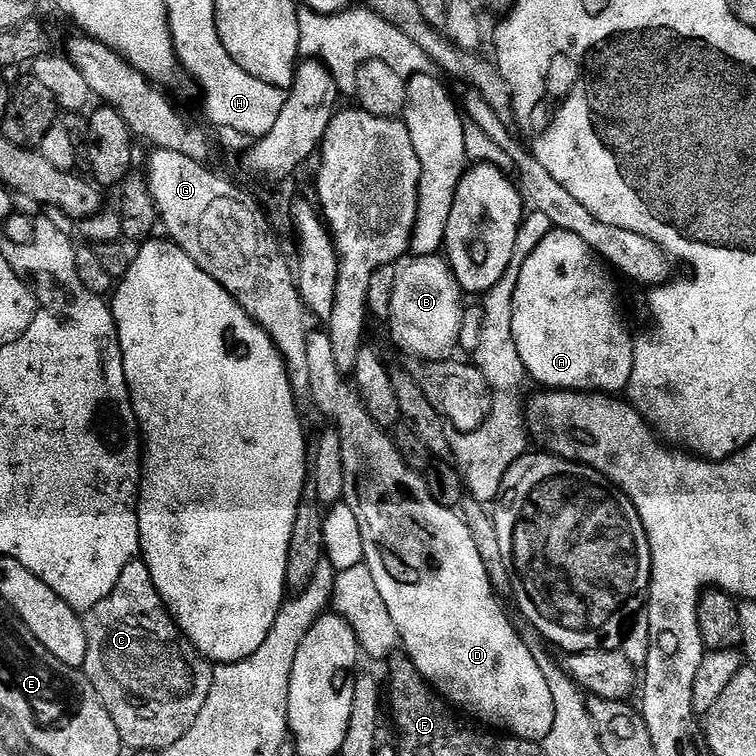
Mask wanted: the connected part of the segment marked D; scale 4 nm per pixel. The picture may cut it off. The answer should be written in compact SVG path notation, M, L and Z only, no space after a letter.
M313 331L308 338L308 353L310 365L310 386L312 387L312 400L320 407L320 412L328 420L333 420L335 431L340 433L340 441L344 447L344 469L346 470L346 486L344 487L343 503L354 510L354 518L358 518L358 530L362 530L362 546L364 547L364 563L368 565L370 575L378 585L378 594L382 594L382 602L386 602L386 610L390 610L390 618L394 618L394 626L398 626L400 644L403 651L412 659L414 666L422 673L425 680L436 689L437 693L449 705L455 706L461 713L469 712L473 721L487 726L492 730L516 736L520 740L534 740L542 742L546 734L550 734L550 726L554 726L554 697L550 694L550 686L546 686L546 678L542 678L542 670L538 670L538 662L534 662L534 654L526 646L526 642L516 631L516 625L504 613L504 608L499 604L497 593L493 591L490 578L487 576L486 566L478 554L472 533L467 528L463 519L453 509L438 506L428 489L427 479L417 469L411 468L404 461L400 449L396 447L393 437L385 429L380 428L373 420L369 420L368 411L362 402L356 385L338 366L334 358L334 346L330 346L330 338L327 331Z

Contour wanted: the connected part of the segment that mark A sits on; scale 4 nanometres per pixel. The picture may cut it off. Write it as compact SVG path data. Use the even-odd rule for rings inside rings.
M549 230L538 250L526 258L514 294L514 342L529 377L548 390L571 390L593 394L620 394L627 389L634 370L634 336L628 333L616 284L596 251L578 234Z

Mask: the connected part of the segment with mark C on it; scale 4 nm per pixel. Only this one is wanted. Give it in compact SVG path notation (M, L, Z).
M143 559L128 563L114 590L91 608L83 621L88 645L82 671L110 710L125 749L160 754L174 746L206 706L213 665L184 637L164 607Z

